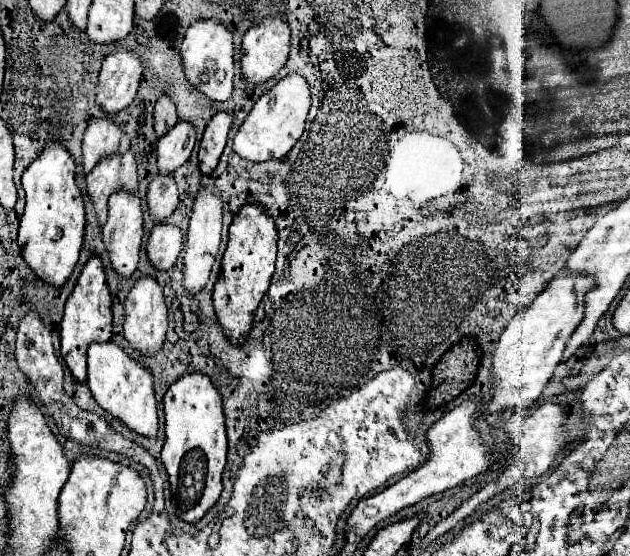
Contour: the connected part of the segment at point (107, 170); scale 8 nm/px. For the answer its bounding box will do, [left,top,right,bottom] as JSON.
[86,151,138,225]

